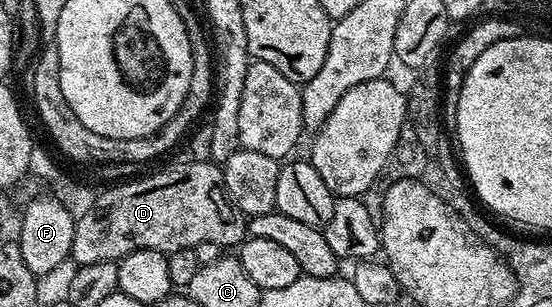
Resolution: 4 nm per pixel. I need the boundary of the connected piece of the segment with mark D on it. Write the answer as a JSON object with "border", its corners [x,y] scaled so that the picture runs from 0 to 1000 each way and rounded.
{"border":[[[359,518],[359,550],[344,550],[344,564],[337,564],[337,590],[322,590],[322,603],[301,603],[301,616],[279,616],[279,629],[257,629],[257,616],[223,616],[219,599],[201,599],[188,616],[158,678],[163,684],[134,723],[125,847],[134,850],[136,866],[188,850],[216,853],[248,811],[274,811],[306,831],[328,811],[350,811],[362,792],[431,805],[449,769],[447,697],[424,664],[409,609],[404,541],[379,518]]]}

